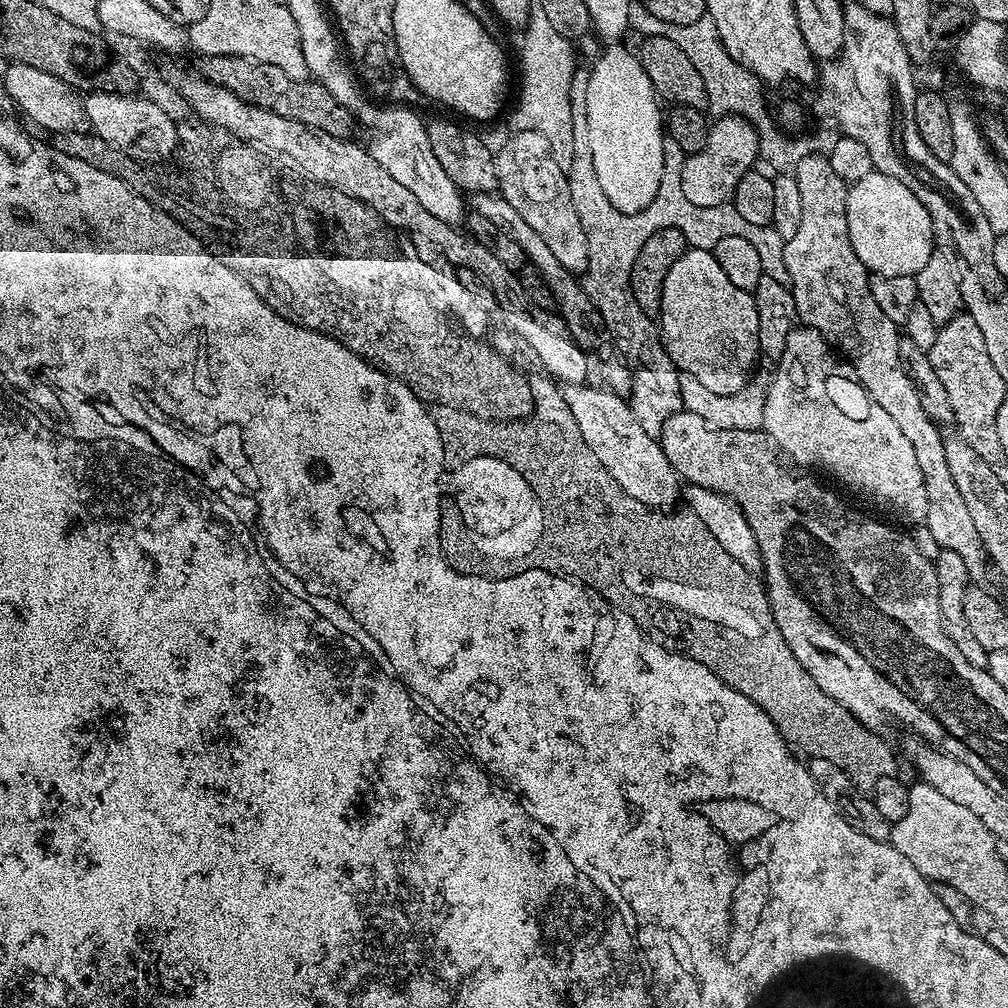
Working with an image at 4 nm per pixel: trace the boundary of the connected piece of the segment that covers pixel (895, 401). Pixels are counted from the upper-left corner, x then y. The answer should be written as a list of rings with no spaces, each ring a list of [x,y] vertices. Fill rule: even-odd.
[[[811,156],[802,158],[794,169],[798,182],[798,194],[802,197],[802,222],[798,222],[798,234],[784,241],[784,258],[787,272],[790,274],[792,297],[796,303],[796,315],[799,323],[805,328],[818,330],[824,339],[839,350],[858,374],[864,389],[894,418],[895,424],[906,434],[910,446],[914,446],[914,458],[918,458],[918,470],[922,470],[922,482],[926,482],[926,498],[928,499],[928,519],[926,529],[932,535],[936,546],[946,550],[954,550],[966,562],[969,573],[973,577],[980,576],[986,568],[984,544],[980,541],[978,530],[974,530],[974,522],[970,519],[970,510],[950,474],[950,465],[946,462],[946,446],[941,429],[922,410],[922,402],[918,390],[908,377],[904,363],[900,357],[901,329],[886,314],[882,314],[882,306],[874,302],[874,294],[870,294],[869,271],[862,266],[858,254],[854,254],[854,246],[850,246],[850,234],[846,226],[846,202],[848,201],[849,185],[844,182],[831,168],[829,157]]]

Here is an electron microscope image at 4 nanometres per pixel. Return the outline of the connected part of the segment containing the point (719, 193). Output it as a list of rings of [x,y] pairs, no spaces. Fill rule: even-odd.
[[[722,116],[711,121],[706,138],[706,146],[702,150],[687,153],[684,157],[684,165],[681,170],[682,190],[685,191],[687,198],[700,207],[718,206],[720,203],[731,201],[734,190],[738,182],[747,172],[753,171],[760,155],[760,134],[749,120],[742,116]]]

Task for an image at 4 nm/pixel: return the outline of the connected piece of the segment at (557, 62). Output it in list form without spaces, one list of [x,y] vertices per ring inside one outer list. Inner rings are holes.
[[[539,2],[528,7],[528,23],[522,29],[524,41],[520,44],[520,97],[516,100],[516,109],[512,120],[517,129],[526,132],[537,132],[550,141],[553,149],[564,150],[572,147],[572,79],[578,71],[576,56],[572,53],[573,41],[562,38],[558,30],[546,19],[546,13]]]

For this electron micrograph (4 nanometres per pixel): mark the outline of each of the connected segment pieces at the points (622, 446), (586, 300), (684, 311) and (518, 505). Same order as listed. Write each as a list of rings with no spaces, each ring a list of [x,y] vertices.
[[[584,384],[563,385],[564,401],[574,414],[574,422],[578,422],[578,430],[582,430],[586,446],[594,450],[610,478],[614,478],[630,498],[638,498],[638,502],[648,508],[664,510],[672,506],[668,504],[679,501],[682,496],[681,478],[674,466],[670,466],[670,458],[666,458],[659,439],[642,430],[638,418],[634,418],[631,403],[607,387],[588,387]]]
[[[499,191],[471,193],[470,208],[472,212],[482,214],[482,218],[494,222],[494,226],[498,226],[498,230],[502,230],[506,238],[514,238],[514,242],[522,246],[527,263],[539,270],[541,278],[556,299],[555,311],[564,319],[577,344],[585,350],[602,347],[604,340],[606,341],[604,316],[596,309],[595,302],[588,297],[583,283],[570,270],[566,270],[562,262],[558,262],[550,246],[546,246],[544,239],[531,228],[530,222],[526,222],[526,218],[522,218],[522,214],[518,214],[518,210],[514,210],[514,206],[510,206],[510,202],[506,202],[506,198],[501,196]]]
[[[689,247],[670,266],[666,286],[662,286],[662,306],[658,331],[669,358],[680,372],[698,378],[713,394],[734,394],[750,383],[748,376],[756,359],[761,359],[758,342],[756,297],[730,283],[714,254],[706,249]]]
[[[494,458],[473,460],[464,467],[463,472],[456,477],[456,493],[460,497],[460,511],[464,513],[465,523],[480,532],[498,532],[512,526],[526,514],[530,506],[530,492],[523,477],[515,469],[508,468],[506,462]]]

